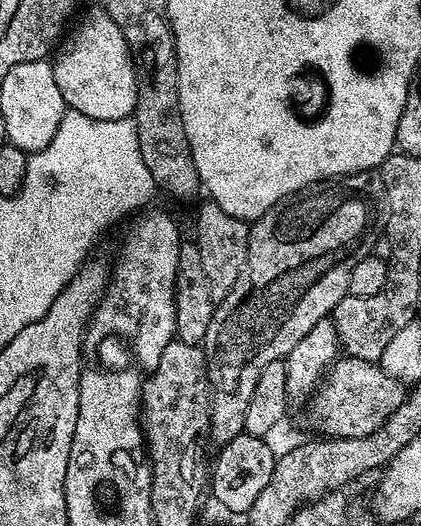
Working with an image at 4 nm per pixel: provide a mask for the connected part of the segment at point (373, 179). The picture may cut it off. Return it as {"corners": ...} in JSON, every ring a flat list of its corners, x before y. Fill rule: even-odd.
{"corners":[[377,172,351,173,349,177,339,177,323,184,314,192,272,206,249,226,245,269,231,293,217,302,212,323,208,323,204,352,212,390,210,440,215,446,226,445,244,432,244,415,248,411,256,379,260,379,264,367,287,357,292,347,296,347,296,343,300,343,300,339,304,339,316,323,327,320,333,314,336,303,349,294,348,279,358,258,371,256,375,252,374,244,383,240,386,196,384,183]]}

